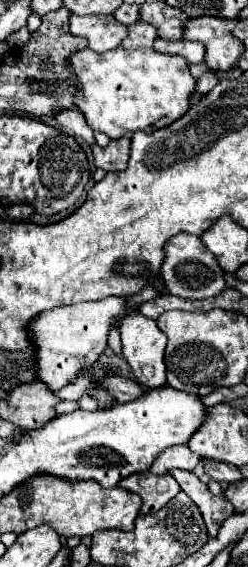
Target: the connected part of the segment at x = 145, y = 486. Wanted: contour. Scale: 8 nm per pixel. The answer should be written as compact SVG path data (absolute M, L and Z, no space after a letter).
M142 471L142 473L130 475L128 479L122 479L118 485L142 497L140 515L152 515L160 511L172 497L180 493L180 487L170 473L154 475L150 471Z

